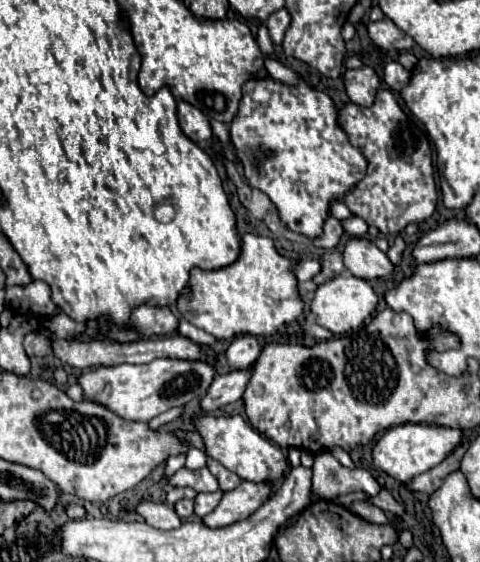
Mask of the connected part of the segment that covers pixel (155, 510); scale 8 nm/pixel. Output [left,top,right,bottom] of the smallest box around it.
[134,502,182,530]

